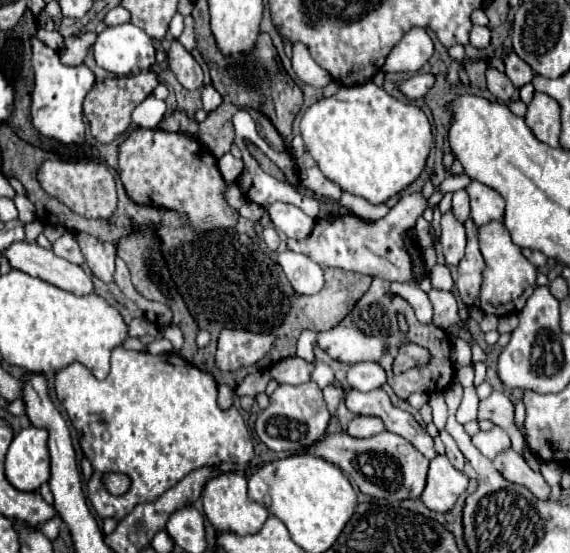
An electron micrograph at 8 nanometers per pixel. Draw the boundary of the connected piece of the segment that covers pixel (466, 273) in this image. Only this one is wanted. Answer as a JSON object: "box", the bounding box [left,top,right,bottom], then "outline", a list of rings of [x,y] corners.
{"box":[455,219,485,307],"outline":[[[471,219],[465,221],[465,229],[467,229],[467,249],[465,249],[465,257],[461,259],[461,263],[457,267],[459,277],[457,277],[455,285],[459,289],[459,297],[463,299],[463,303],[467,307],[473,307],[479,301],[481,271],[485,267],[485,261],[481,257],[479,245],[477,245],[477,227]]]}

